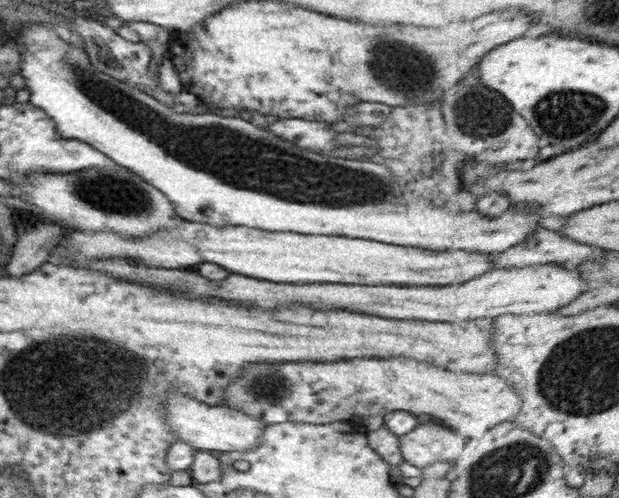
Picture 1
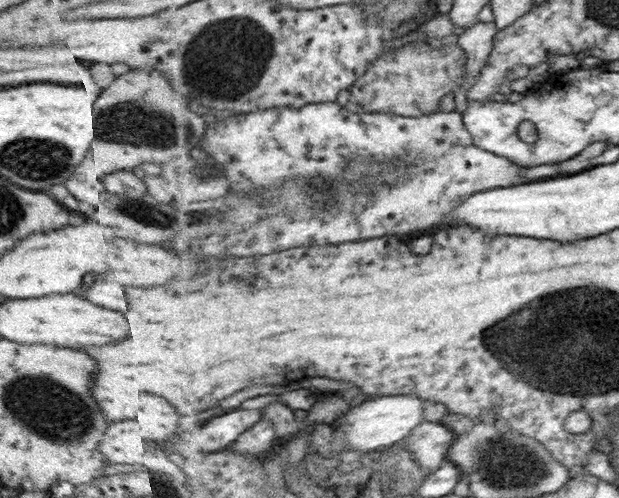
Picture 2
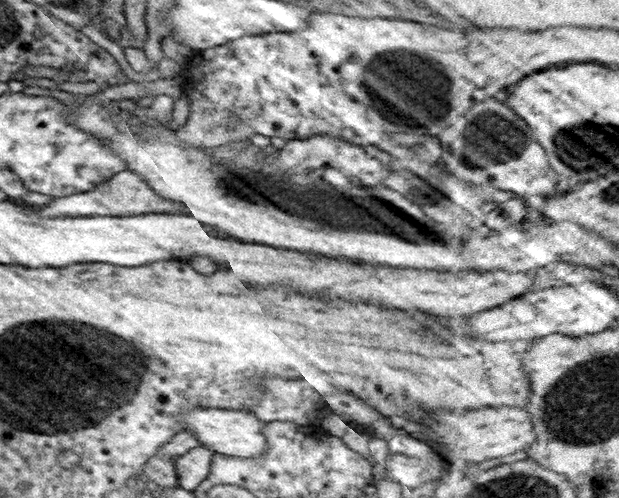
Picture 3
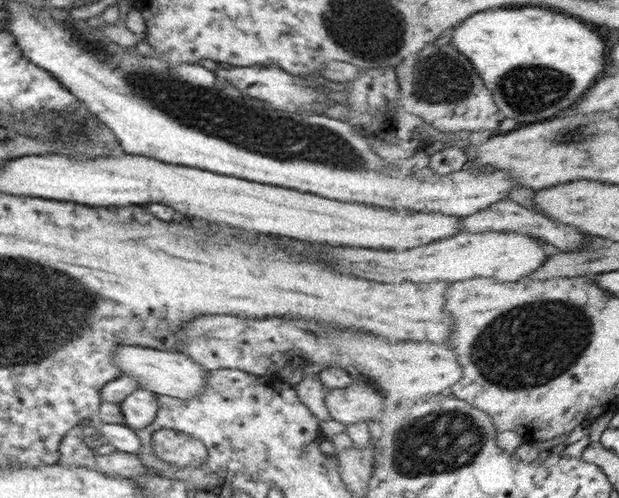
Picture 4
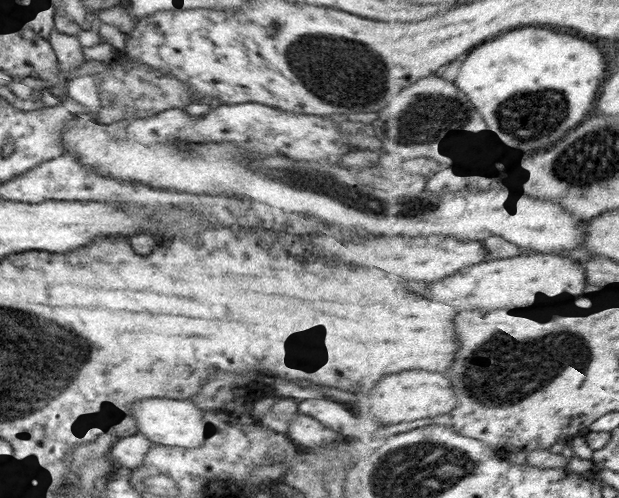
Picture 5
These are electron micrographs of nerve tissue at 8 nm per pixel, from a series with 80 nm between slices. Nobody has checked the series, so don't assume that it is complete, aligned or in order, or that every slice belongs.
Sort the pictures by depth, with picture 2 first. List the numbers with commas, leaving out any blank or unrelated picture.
2, 5, 3, 4, 1

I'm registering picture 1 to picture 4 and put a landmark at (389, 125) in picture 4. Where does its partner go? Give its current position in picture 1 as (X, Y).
(435, 163)

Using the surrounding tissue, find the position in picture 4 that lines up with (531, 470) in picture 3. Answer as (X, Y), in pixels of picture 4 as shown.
(465, 410)

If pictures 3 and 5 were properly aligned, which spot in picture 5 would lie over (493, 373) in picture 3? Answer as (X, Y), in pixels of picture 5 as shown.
(405, 335)

